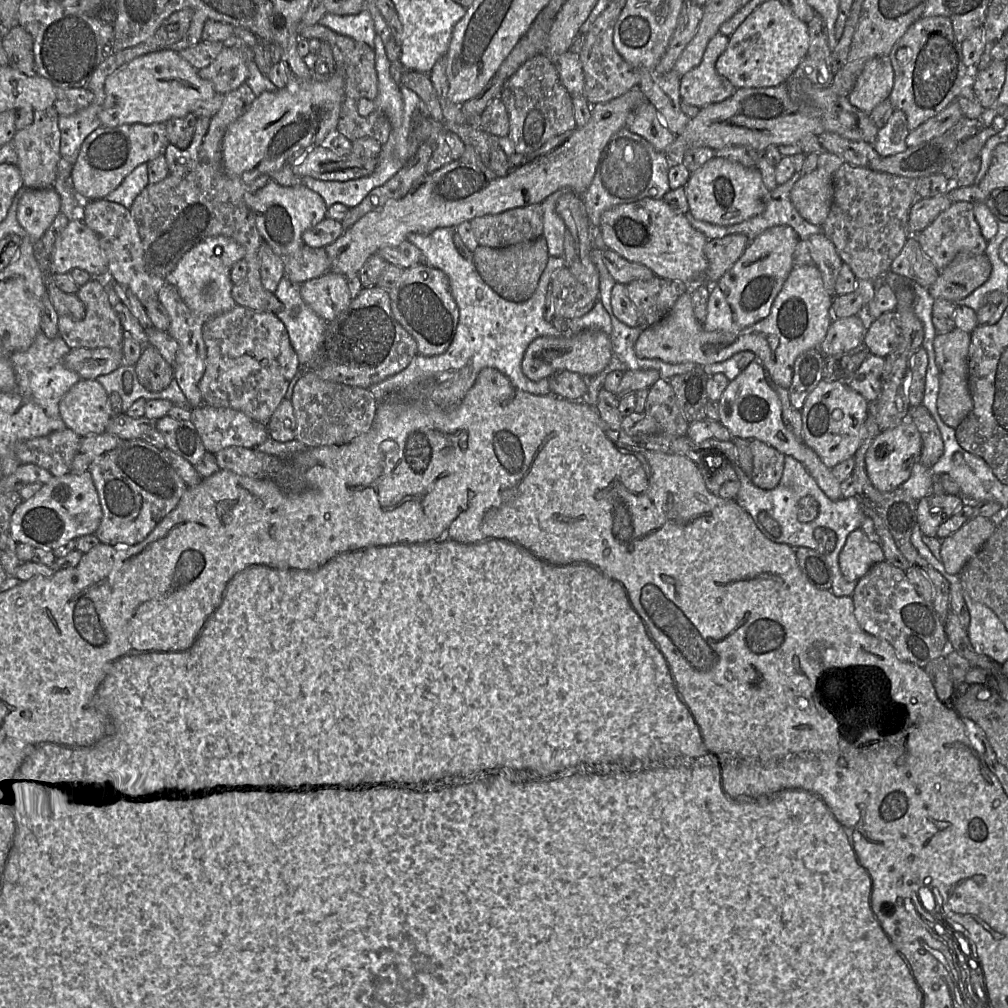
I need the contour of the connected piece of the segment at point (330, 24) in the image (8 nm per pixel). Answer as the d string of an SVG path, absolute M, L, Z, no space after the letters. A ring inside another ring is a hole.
M366 8L357 15L340 16L326 13L318 24L374 48L377 33L373 18Z

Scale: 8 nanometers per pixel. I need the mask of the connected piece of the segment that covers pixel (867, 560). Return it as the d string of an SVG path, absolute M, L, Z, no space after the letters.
M861 528L848 535L839 555L840 570L849 582L859 581L874 564L883 561L881 545L870 541Z

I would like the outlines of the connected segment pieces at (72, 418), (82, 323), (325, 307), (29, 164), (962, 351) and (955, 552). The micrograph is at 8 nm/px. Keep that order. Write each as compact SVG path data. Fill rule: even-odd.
M80 379L78 383L73 385L60 400L59 412L66 427L73 430L81 438L104 433L110 419L113 417L109 394L95 379Z
M91 278L85 285L79 287L78 298L84 303L86 314L82 320L74 320L69 316L59 316L59 335L71 349L78 348L111 348L123 352L125 331L114 308L109 302L108 292L96 279Z
M331 271L301 283L300 294L305 304L326 322L338 317L352 301L346 277Z
M55 107L34 111L34 120L31 125L16 131L11 142L17 153L17 163L23 186L30 189L45 189L52 187L57 178L57 165L60 155L59 115Z
M958 328L937 334L933 345L935 361L939 372L939 392L937 410L945 424L956 429L973 409L973 399L969 391L968 357L971 343L971 333Z
M971 518L957 531L941 540L940 556L948 574L960 574L998 526L997 519Z

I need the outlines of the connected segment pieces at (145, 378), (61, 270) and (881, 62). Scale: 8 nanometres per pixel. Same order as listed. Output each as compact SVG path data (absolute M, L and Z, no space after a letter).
M150 344L144 347L135 370L141 385L150 392L166 389L174 379L174 366Z
M69 220L57 237L49 258L52 274L67 274L79 268L92 277L108 272L108 261L98 235L82 220Z
M878 56L866 62L856 84L848 95L849 102L870 114L883 100L888 99L894 86L894 70L888 56Z

